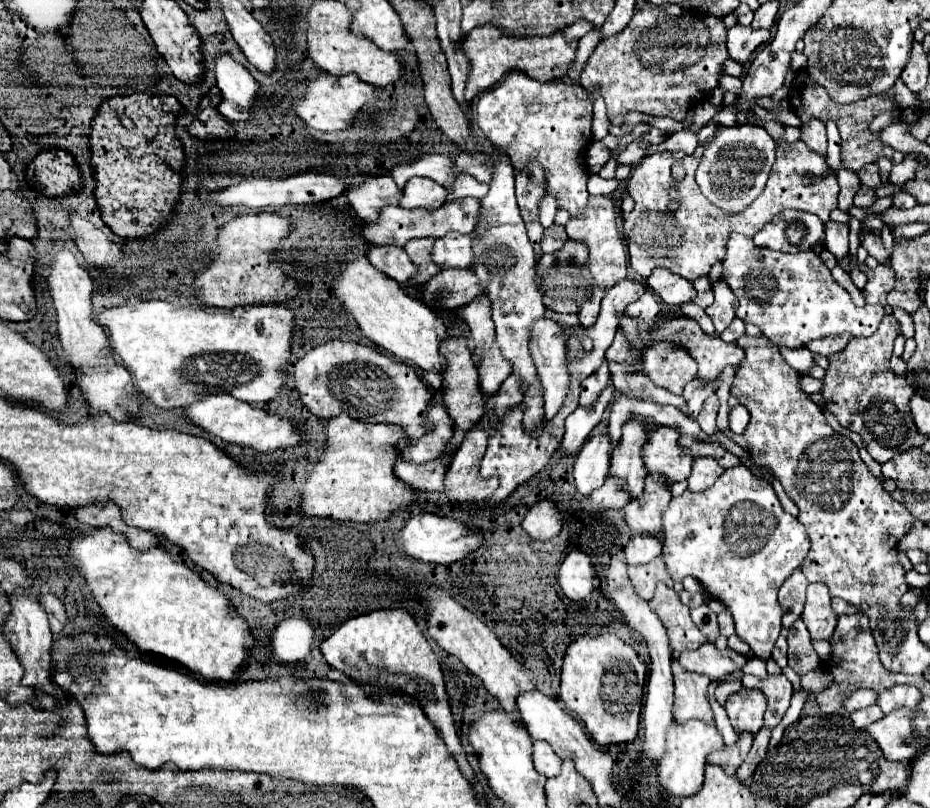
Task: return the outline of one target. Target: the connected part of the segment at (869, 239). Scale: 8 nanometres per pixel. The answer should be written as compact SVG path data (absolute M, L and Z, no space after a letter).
M868 233L866 239L862 239L862 245L866 247L866 251L868 251L878 263L882 263L882 265L888 263L888 251L886 251L886 247L884 247L880 235L876 235L876 233Z

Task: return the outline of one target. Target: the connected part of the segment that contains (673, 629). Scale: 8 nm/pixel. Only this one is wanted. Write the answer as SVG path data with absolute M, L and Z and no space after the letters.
M664 583L656 587L656 595L650 601L650 607L666 627L670 647L676 653L682 653L686 649L698 649L708 641L692 623L690 609L678 599L678 593Z

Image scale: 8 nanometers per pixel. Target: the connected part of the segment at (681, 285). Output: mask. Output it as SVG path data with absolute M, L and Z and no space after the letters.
M654 269L654 273L648 277L648 285L668 305L682 305L686 301L692 301L694 297L692 283L670 273L668 269Z

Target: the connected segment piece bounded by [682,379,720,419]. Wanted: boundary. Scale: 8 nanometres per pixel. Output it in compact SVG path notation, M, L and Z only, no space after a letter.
M694 379L694 381L690 381L690 385L686 385L686 389L684 389L682 395L684 395L686 403L688 403L688 417L690 419L696 419L698 417L704 399L708 395L712 395L718 387L720 387L720 379L716 379L716 381Z

